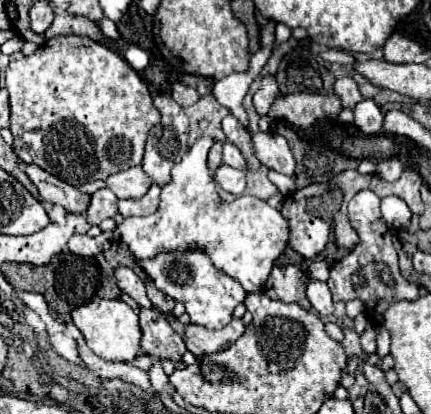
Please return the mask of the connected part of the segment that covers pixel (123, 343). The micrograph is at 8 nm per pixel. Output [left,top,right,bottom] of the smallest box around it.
[73,299,141,363]

